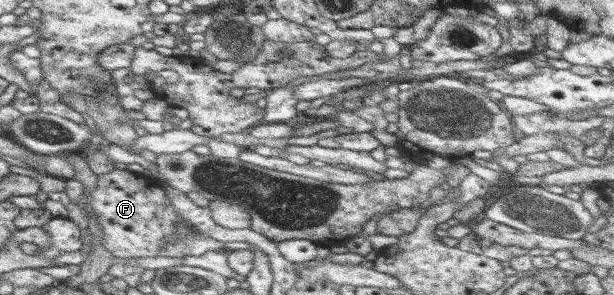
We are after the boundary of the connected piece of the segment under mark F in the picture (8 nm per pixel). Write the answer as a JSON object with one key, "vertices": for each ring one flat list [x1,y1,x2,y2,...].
{"vertices":[[115,168,110,174,106,173,105,175,96,177,96,189,94,189,90,195,90,202,84,206,80,203,76,205,86,217,94,217,96,219,100,231,102,231,101,245,103,245,106,251,108,251,114,258,120,258,122,260,149,256,182,258,200,256,208,251,217,251,223,248,222,242,215,241,210,237,205,237,198,233,194,233,187,239,181,239,181,241,173,241,173,243,162,241,162,239,167,236,172,236,177,231,177,224,181,219,179,219,179,216,175,213,174,207,171,207,168,197,165,197,160,184,154,178,140,176,117,168]]}

